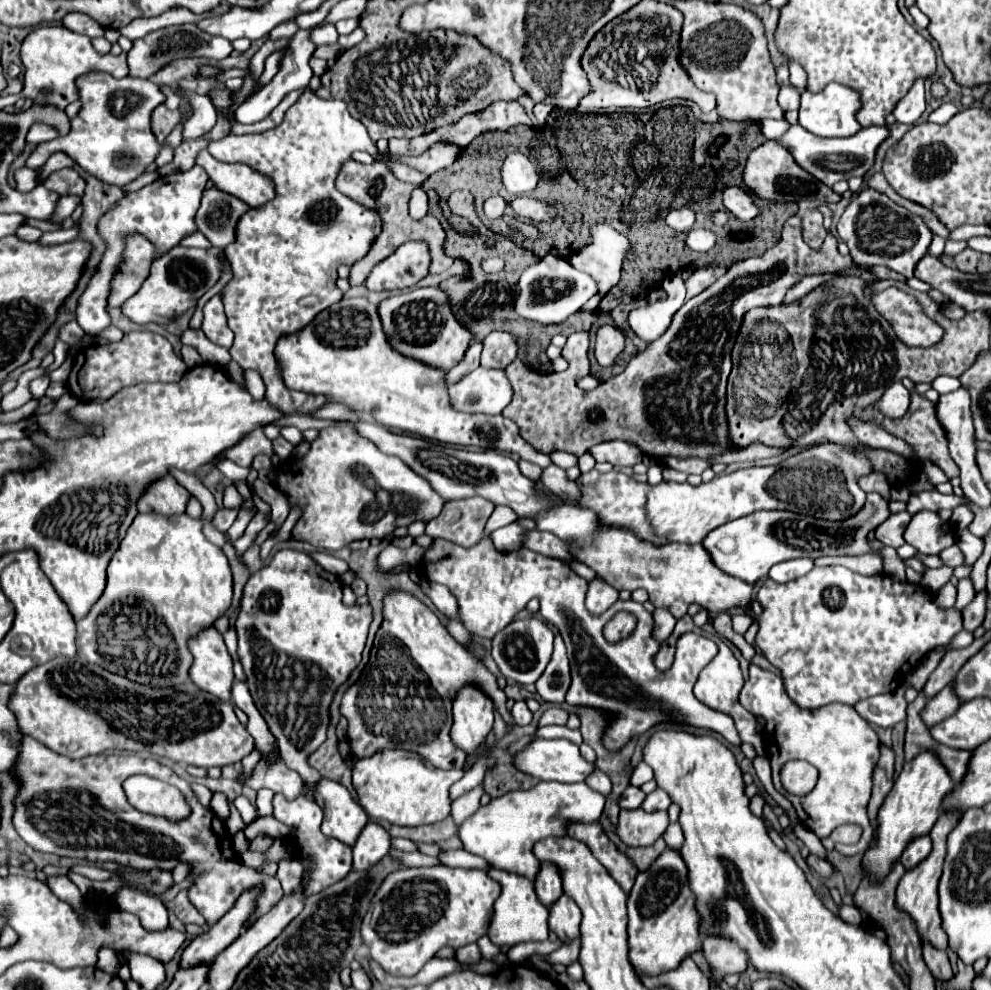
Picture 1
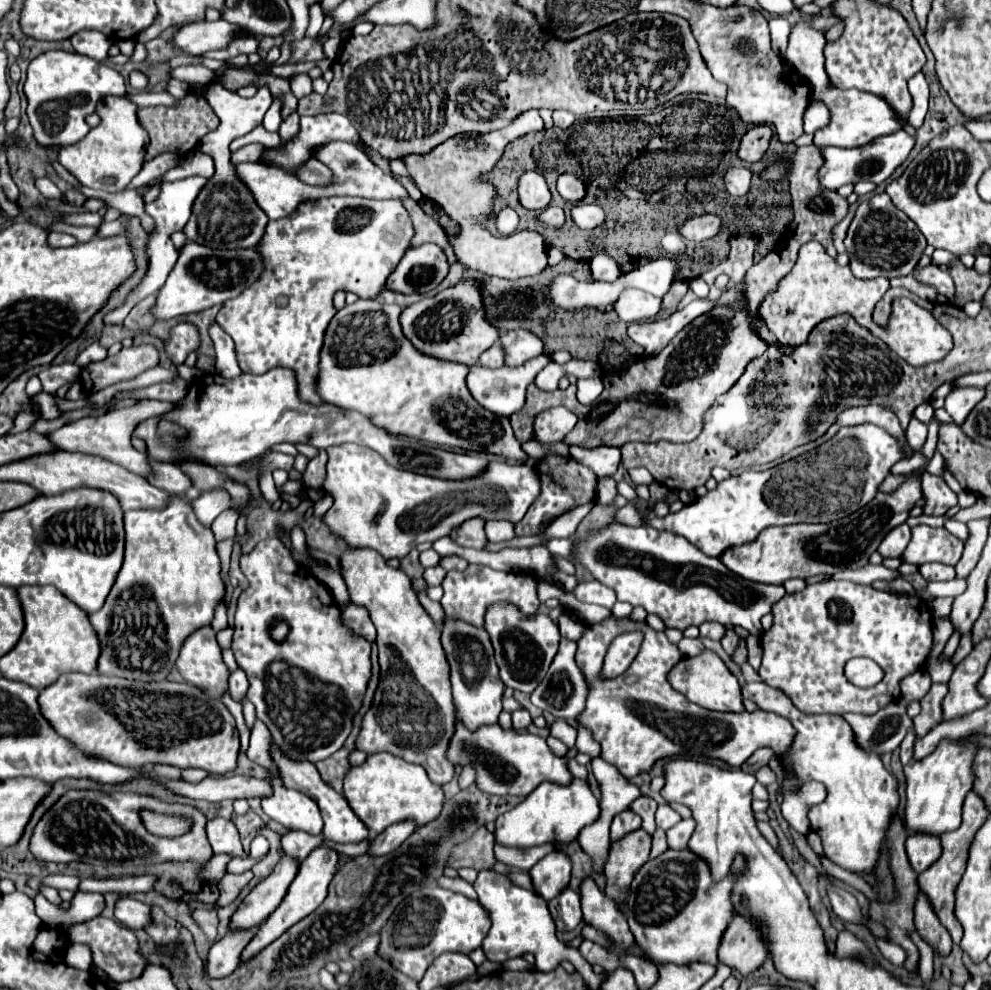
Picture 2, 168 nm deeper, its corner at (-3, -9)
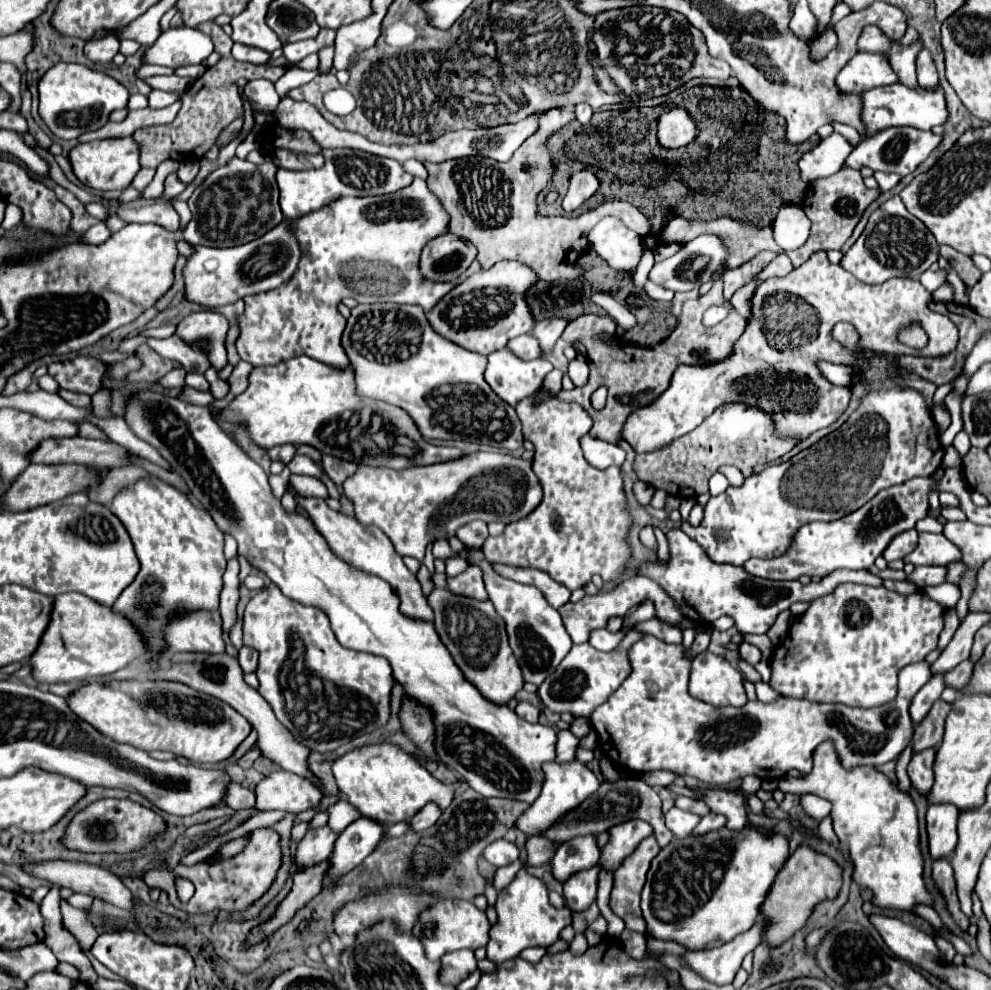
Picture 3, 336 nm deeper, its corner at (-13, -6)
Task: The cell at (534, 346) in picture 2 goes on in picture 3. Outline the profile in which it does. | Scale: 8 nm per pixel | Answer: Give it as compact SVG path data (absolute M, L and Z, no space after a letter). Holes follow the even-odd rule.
M550 317L550 319L538 321L538 323L534 325L532 335L538 337L544 353L550 353L550 351L552 351L554 343L558 341L558 337L560 337L562 331L566 329L566 325L568 325L568 319L566 319L566 317Z

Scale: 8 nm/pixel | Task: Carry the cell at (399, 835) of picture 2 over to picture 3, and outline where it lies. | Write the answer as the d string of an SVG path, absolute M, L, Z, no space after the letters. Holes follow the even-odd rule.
M428 803L412 817L410 827L412 827L412 831L424 831L424 829L432 827L440 819L440 815L442 815L442 809L436 803Z

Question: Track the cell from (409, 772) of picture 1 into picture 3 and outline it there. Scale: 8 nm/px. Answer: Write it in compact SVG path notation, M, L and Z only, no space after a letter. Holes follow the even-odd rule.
M374 743L352 749L334 761L332 773L340 793L346 795L346 799L356 805L364 817L374 817L374 821L382 821L382 825L412 819L414 813L430 801L446 809L454 793L452 785L444 785L434 779L414 757L394 743Z

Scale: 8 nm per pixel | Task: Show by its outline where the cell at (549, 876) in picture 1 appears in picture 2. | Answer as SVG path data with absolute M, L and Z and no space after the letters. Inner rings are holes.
M556 850L556 852L552 852L552 856L546 856L544 860L540 860L540 864L536 864L530 870L532 886L546 902L550 902L564 888L568 888L570 870L572 870L572 866L570 866L568 856L564 856L562 852Z

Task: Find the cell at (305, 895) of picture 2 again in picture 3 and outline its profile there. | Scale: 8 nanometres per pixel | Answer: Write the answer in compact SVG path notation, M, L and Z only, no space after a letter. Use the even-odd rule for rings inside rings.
M360 817L354 823L350 823L338 837L334 845L334 857L330 857L330 873L328 879L334 875L344 875L350 869L358 867L386 837L384 825L380 825L374 819Z

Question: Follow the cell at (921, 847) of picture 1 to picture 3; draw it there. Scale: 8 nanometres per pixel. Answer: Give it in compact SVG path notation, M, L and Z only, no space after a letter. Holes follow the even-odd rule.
M934 803L928 807L926 821L928 821L928 841L930 841L930 855L934 859L950 857L958 843L956 823L958 823L958 807L950 803Z

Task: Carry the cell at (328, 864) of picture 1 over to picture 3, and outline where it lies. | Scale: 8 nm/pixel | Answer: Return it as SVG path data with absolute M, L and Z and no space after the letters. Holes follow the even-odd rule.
M274 771L266 775L256 785L256 809L260 811L286 811L286 813L300 813L310 807L316 807L324 795L320 789L290 771Z

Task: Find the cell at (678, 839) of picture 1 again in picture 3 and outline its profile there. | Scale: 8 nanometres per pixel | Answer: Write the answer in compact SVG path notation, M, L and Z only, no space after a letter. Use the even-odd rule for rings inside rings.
M708 813L706 817L702 817L702 821L698 823L698 827L694 829L694 833L708 833L714 829L720 829L726 825L726 817L718 815L718 813Z

